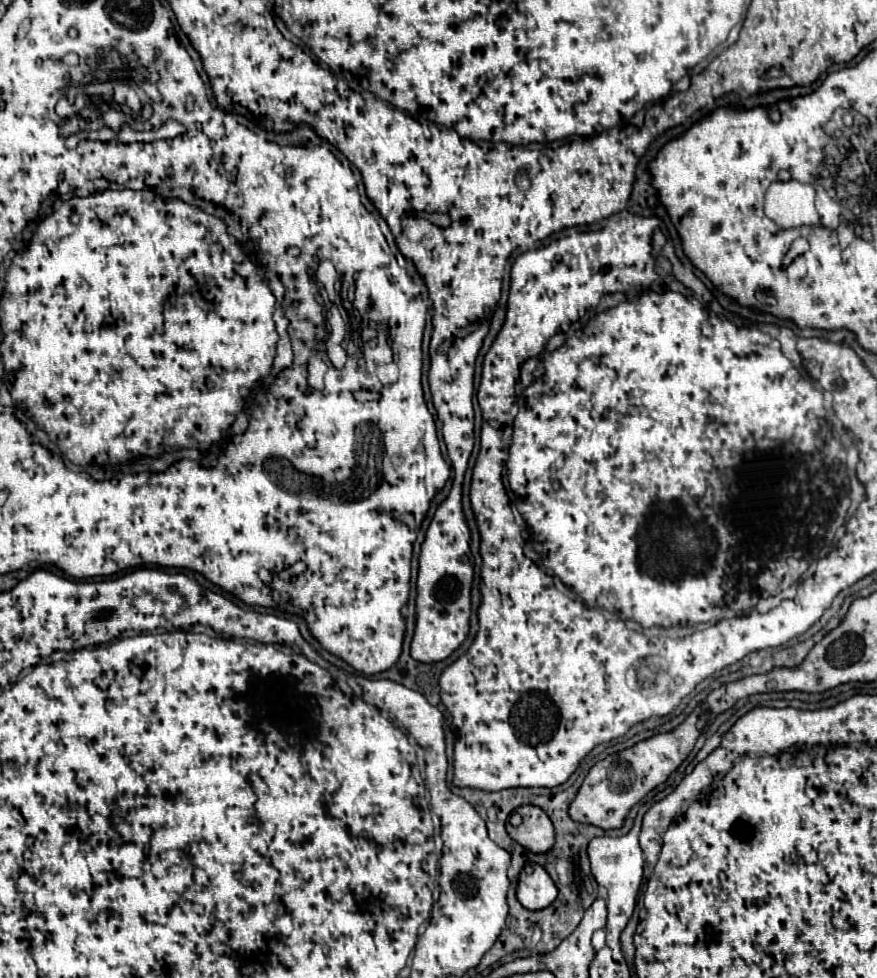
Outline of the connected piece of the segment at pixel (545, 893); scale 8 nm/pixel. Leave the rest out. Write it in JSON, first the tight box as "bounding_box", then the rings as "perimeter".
{"bounding_box":[516,862,558,910],"perimeter":[[[528,862],[520,872],[516,896],[524,908],[542,910],[556,900],[558,888],[540,864]]]}

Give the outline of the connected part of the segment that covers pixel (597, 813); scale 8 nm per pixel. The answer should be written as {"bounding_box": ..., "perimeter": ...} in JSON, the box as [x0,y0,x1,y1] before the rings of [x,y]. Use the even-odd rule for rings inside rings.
{"bounding_box":[570,706,702,830],"perimeter":[[[700,706],[694,708],[694,712],[672,732],[656,734],[648,740],[642,740],[634,744],[632,748],[606,756],[602,762],[590,768],[586,774],[574,802],[570,804],[570,818],[584,824],[594,824],[604,830],[608,828],[620,828],[624,824],[626,814],[630,808],[640,802],[650,790],[654,790],[658,784],[666,782],[668,776],[686,760],[690,750],[694,748],[700,732],[696,728],[696,722],[700,718],[702,710]]]}

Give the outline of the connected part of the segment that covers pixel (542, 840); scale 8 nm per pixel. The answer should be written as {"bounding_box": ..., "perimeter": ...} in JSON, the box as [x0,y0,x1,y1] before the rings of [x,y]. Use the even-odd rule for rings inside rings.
{"bounding_box":[508,806,554,852],"perimeter":[[[520,806],[516,812],[522,816],[522,824],[512,826],[508,822],[508,834],[530,852],[548,852],[554,846],[554,826],[548,814],[538,806]]]}

